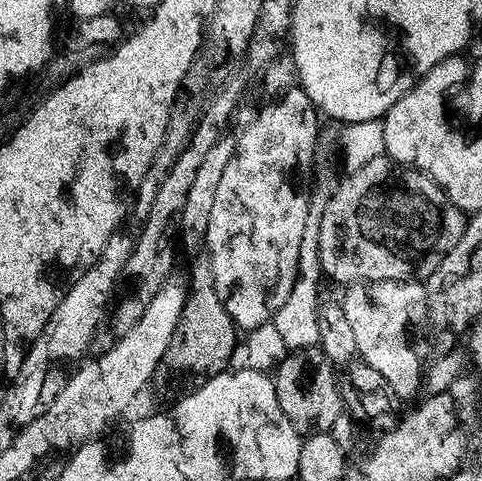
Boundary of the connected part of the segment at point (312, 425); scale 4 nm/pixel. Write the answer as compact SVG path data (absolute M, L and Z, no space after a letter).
M292 351L274 369L278 403L290 423L302 435L326 433L342 414L342 385L336 382L337 370L323 355L310 356L304 351Z

